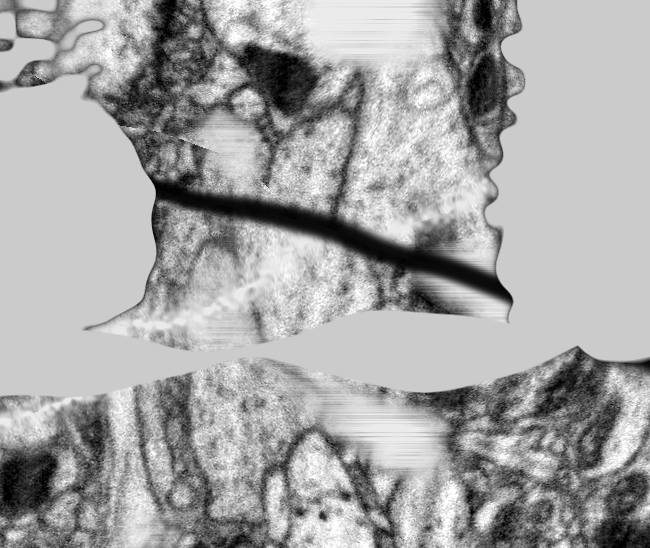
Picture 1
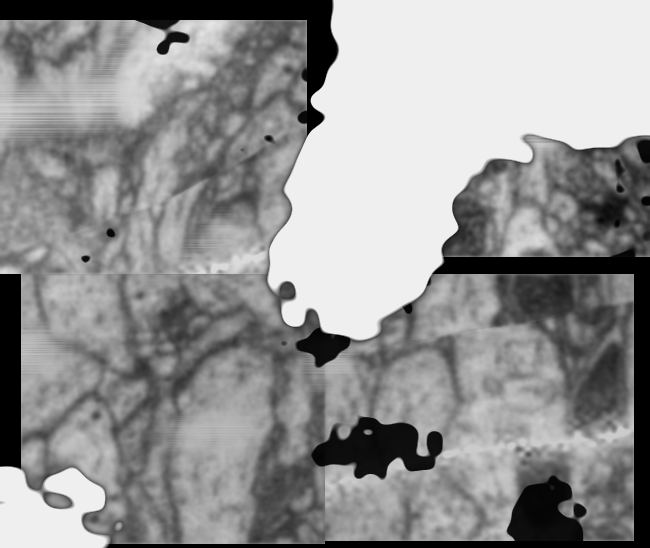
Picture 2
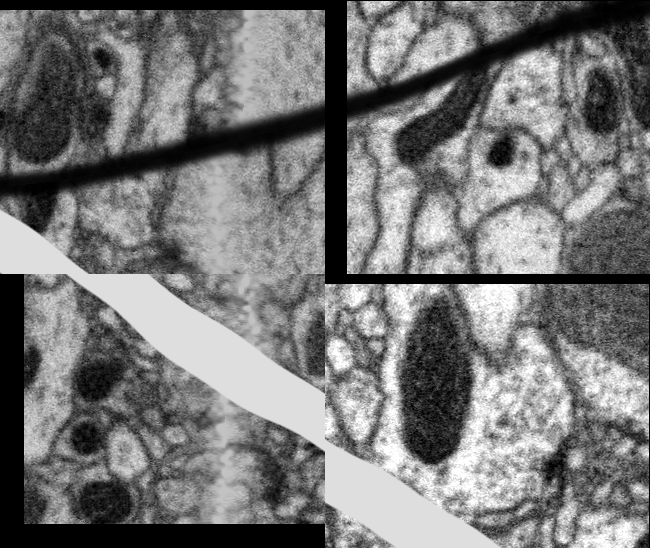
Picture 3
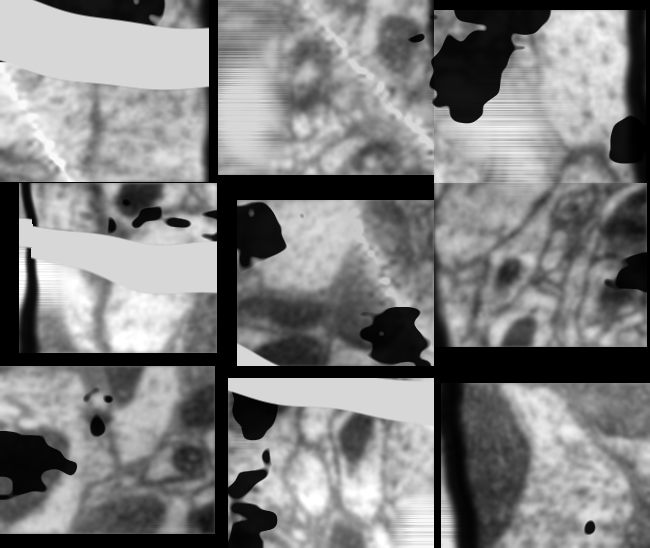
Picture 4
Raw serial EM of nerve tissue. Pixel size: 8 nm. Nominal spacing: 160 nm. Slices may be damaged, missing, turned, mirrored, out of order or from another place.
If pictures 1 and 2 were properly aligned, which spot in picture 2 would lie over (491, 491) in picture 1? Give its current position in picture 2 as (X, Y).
(264, 471)

